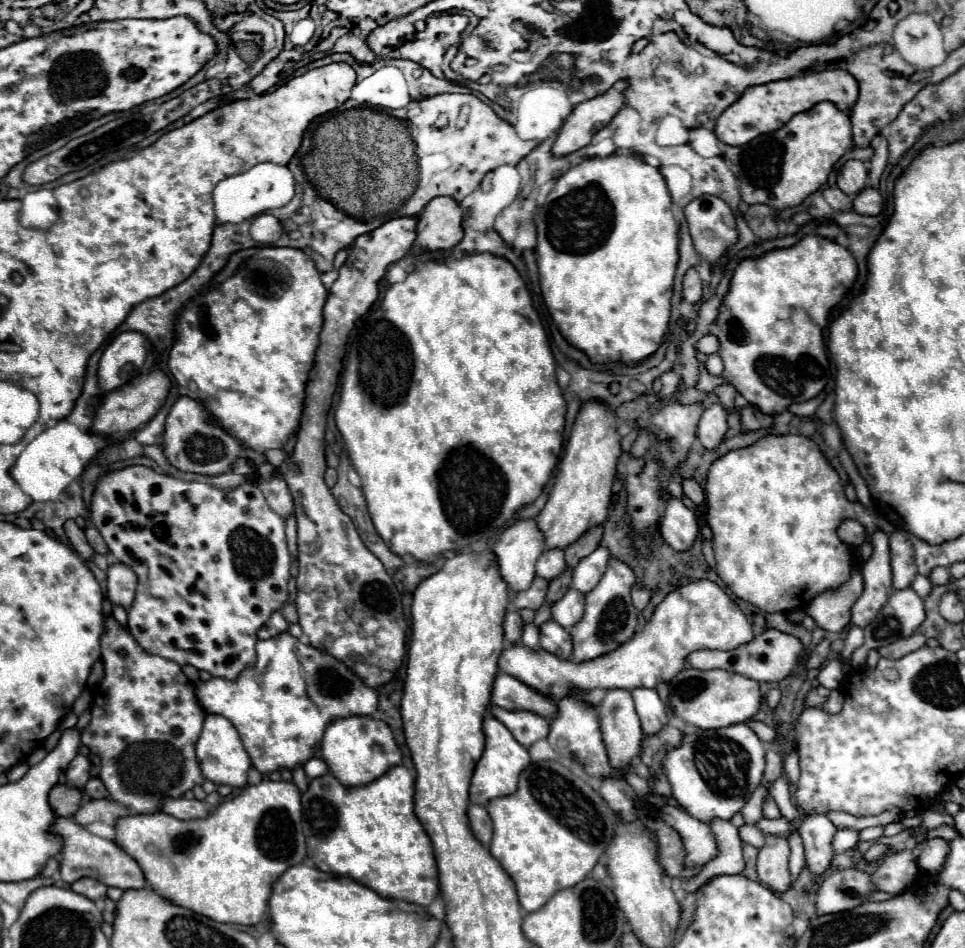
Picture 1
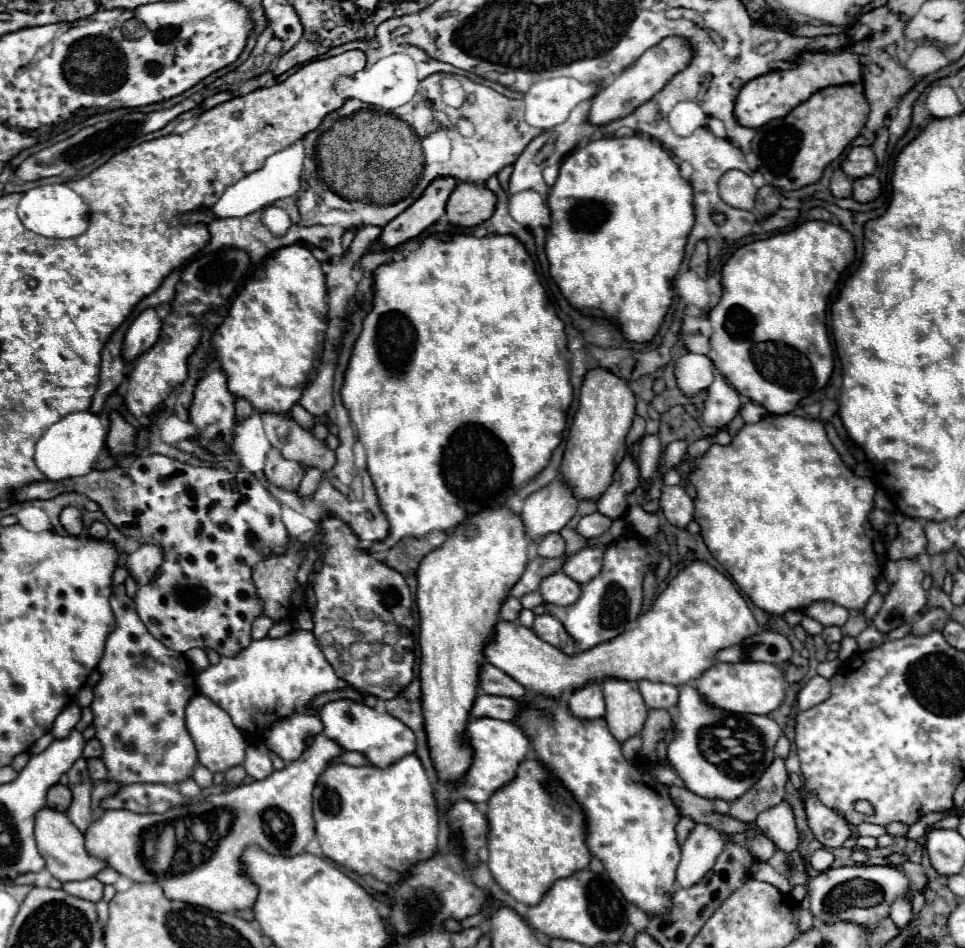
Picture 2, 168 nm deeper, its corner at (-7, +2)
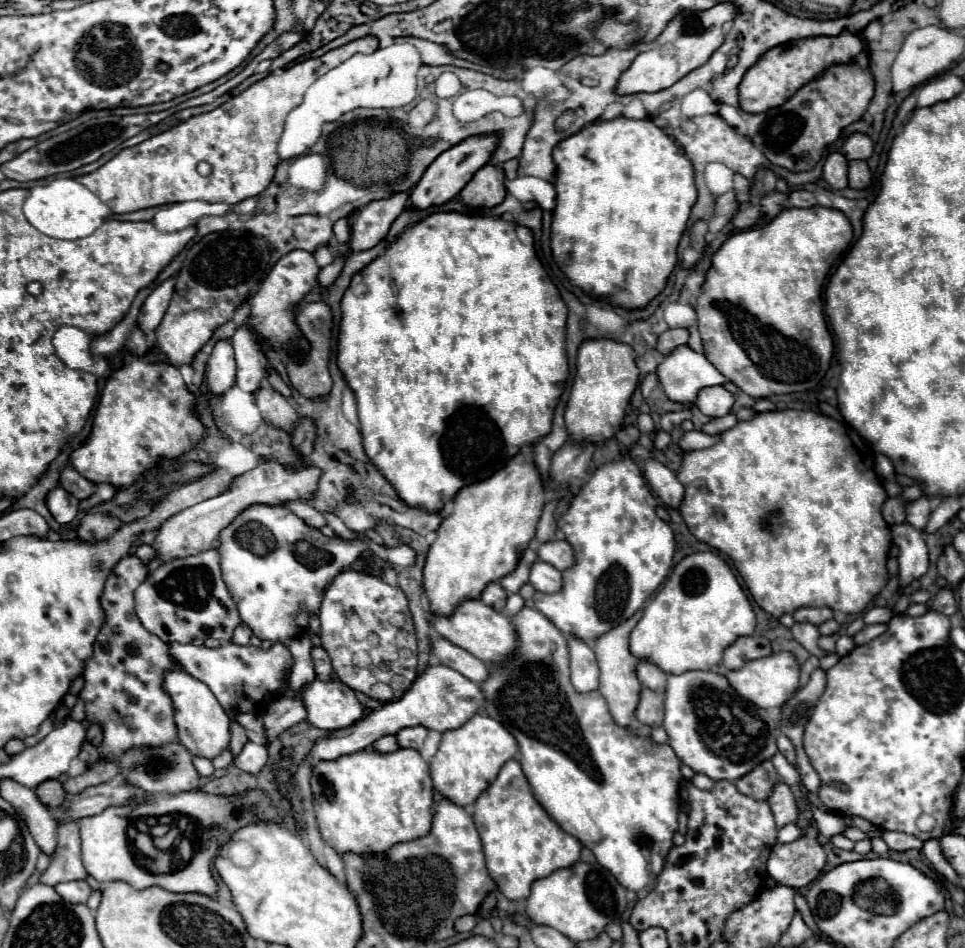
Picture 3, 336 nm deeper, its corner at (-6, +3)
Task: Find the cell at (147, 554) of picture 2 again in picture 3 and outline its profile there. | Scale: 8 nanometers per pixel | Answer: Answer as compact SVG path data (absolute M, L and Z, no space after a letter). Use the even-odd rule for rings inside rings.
M262 462L254 470L236 476L226 492L222 492L216 498L208 498L200 504L194 504L172 518L168 518L156 532L156 538L152 542L152 548L156 550L156 558L160 562L172 562L176 558L188 558L198 552L204 552L212 548L220 536L220 532L238 516L242 510L250 508L252 504L268 504L268 506L282 506L290 500L300 500L300 498L310 498L316 490L320 478L318 468L298 468L298 470L288 470L278 462Z

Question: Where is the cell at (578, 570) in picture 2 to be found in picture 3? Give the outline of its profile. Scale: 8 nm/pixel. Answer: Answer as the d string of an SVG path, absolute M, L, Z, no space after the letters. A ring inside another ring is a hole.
M560 540L540 544L538 546L538 556L540 556L540 560L558 568L560 572L566 570L566 566L574 564L574 550L570 550L568 542L560 542Z

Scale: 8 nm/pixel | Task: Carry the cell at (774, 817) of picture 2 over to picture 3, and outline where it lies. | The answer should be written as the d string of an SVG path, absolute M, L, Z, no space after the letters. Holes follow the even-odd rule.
M780 782L772 796L768 798L768 804L770 804L770 810L774 814L774 822L778 828L786 826L786 824L792 824L798 820L798 806L796 806L796 800L794 800L794 794L792 790L788 788L788 784Z

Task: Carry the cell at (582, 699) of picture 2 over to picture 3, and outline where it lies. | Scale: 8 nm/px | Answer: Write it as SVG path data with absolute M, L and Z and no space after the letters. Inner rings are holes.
M578 638L568 640L570 646L570 670L572 670L572 686L578 694L590 694L598 690L598 664L594 658L594 650Z

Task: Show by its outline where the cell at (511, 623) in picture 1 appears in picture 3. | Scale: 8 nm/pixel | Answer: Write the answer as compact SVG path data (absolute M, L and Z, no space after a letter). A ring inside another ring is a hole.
M498 582L488 584L486 590L484 590L482 596L480 596L480 600L482 600L486 606L490 606L490 608L494 608L494 610L498 610L498 612L504 610L506 598L508 598L508 594L506 594L506 590L502 590L502 586L500 586Z

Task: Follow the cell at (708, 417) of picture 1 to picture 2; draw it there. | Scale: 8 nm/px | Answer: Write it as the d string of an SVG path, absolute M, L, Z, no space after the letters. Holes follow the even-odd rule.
M715 371L715 381L707 389L703 423L711 429L723 429L737 415L739 407L741 407L739 393L729 383L725 383L719 371Z

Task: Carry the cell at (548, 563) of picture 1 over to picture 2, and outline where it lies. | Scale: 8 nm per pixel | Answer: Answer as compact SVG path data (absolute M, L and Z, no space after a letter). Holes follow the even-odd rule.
M559 533L545 535L543 541L537 545L537 553L543 557L561 557L565 553L565 541Z

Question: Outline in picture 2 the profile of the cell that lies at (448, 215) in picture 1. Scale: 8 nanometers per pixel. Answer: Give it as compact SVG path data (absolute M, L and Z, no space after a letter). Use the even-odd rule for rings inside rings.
M459 183L447 201L447 217L459 227L475 227L495 211L497 195L485 185Z

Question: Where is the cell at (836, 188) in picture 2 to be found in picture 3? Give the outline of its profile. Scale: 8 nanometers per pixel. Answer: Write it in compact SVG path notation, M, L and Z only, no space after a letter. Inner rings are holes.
M834 152L826 158L826 162L824 162L824 180L834 190L848 188L848 160L840 152Z

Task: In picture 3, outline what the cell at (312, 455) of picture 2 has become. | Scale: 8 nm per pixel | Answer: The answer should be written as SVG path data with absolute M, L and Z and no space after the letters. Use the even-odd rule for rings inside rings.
M272 388L256 390L256 404L258 404L266 424L270 424L278 430L286 430L288 434L292 434L296 430L296 426L298 426L296 404L292 404L290 400L280 396L276 390L272 390Z

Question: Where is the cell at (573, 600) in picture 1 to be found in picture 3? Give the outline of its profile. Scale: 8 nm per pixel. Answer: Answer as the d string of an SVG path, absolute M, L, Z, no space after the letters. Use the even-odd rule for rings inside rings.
M534 562L532 572L530 572L530 584L544 594L554 594L554 590L562 588L562 574L550 566L548 562Z

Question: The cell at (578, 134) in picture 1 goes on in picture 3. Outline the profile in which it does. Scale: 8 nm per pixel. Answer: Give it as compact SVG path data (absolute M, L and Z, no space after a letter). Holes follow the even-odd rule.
M722 2L710 10L678 14L674 20L668 22L666 30L658 38L658 44L652 50L640 52L632 66L626 72L622 72L616 92L620 96L628 96L638 92L660 92L664 88L670 88L674 82L678 82L694 68L702 66L712 56L712 52L724 42L724 24L730 22L736 16L736 12L738 10L734 4Z

